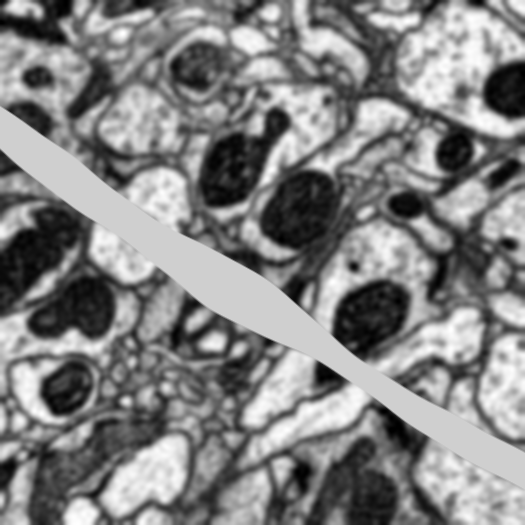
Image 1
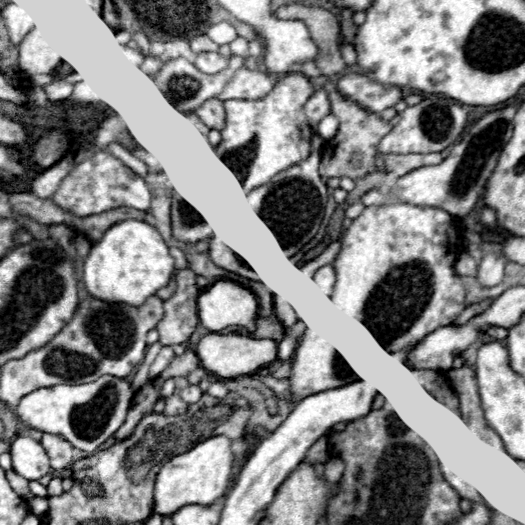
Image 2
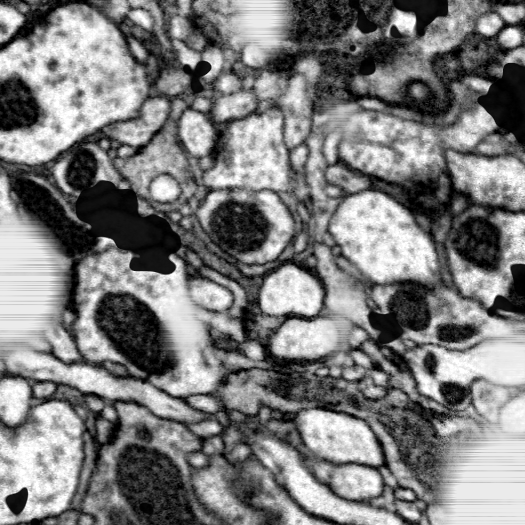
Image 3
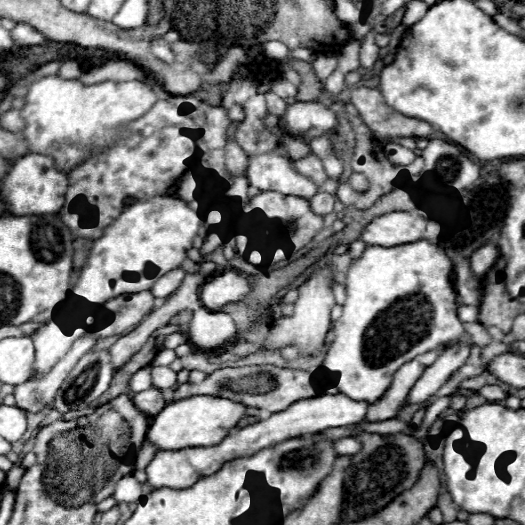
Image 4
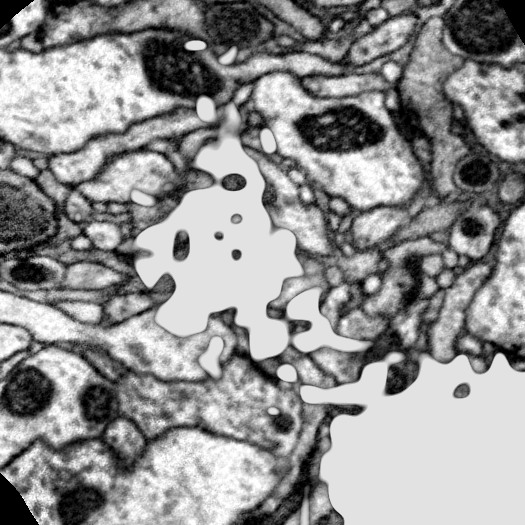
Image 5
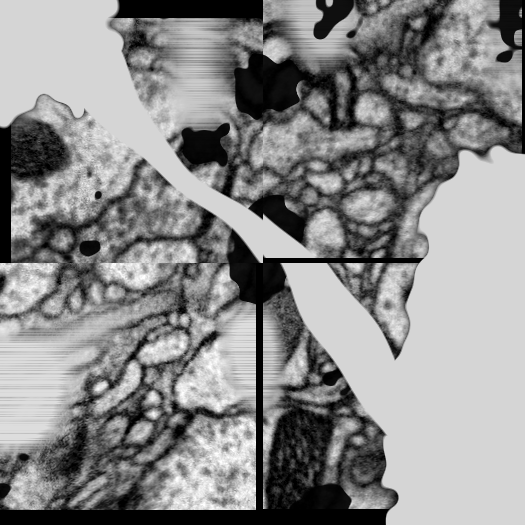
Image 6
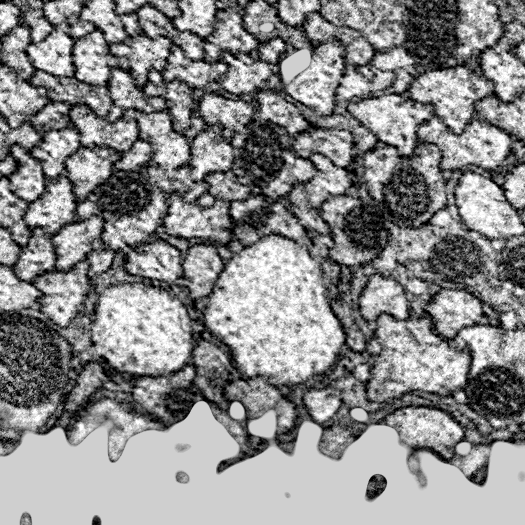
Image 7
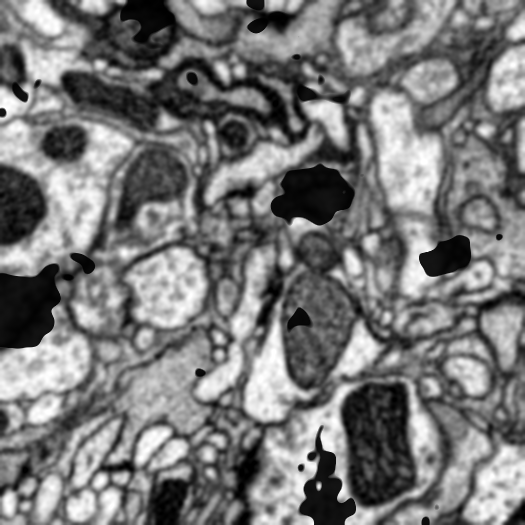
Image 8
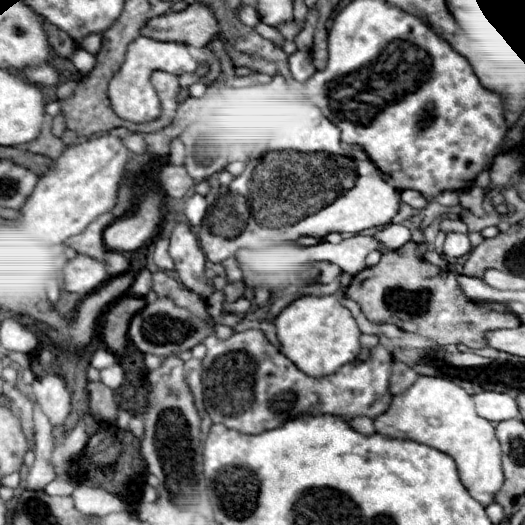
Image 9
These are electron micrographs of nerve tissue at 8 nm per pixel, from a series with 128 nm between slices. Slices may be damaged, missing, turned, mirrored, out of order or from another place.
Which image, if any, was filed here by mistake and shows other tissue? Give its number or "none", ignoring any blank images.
7

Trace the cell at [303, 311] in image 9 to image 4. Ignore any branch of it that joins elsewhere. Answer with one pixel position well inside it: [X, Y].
[152, 237]

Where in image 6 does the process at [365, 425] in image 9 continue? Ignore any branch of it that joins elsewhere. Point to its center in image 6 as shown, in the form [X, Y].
[63, 241]

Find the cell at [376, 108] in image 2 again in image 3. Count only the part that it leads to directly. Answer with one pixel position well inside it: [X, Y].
[135, 133]

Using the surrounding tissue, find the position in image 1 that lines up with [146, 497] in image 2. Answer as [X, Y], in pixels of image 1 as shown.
[107, 480]

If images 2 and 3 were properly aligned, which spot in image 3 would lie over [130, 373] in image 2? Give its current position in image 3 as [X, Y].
[406, 343]

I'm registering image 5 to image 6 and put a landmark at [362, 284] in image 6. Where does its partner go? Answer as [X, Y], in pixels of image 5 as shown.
[298, 170]

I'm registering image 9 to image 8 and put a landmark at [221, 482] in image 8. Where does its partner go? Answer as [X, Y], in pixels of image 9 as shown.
[480, 210]

